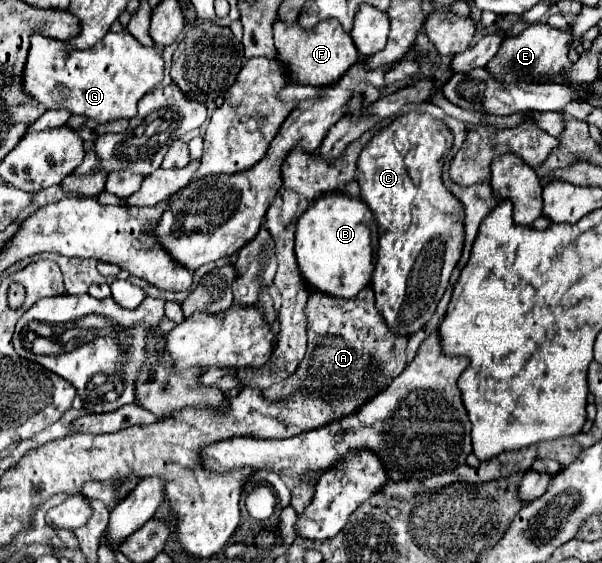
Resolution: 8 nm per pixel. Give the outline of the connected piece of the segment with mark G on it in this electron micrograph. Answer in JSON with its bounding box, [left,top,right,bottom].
[22,30,164,124]

